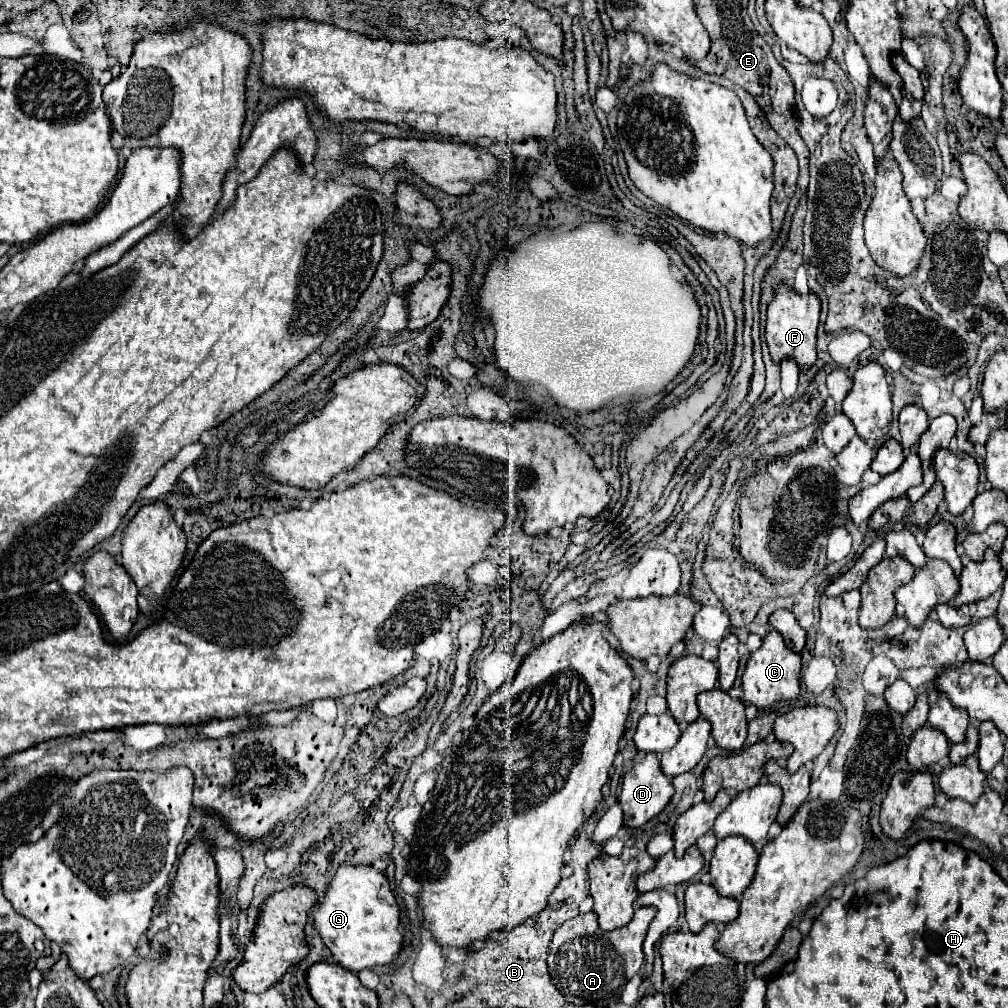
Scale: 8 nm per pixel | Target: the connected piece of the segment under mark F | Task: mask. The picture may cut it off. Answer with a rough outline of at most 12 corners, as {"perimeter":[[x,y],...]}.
{"perimeter":[[776,284],[764,328],[770,356],[816,362],[820,298]]}

